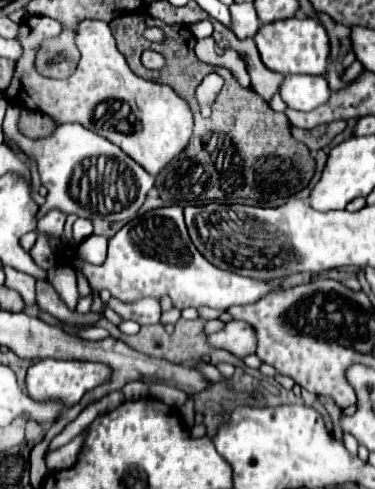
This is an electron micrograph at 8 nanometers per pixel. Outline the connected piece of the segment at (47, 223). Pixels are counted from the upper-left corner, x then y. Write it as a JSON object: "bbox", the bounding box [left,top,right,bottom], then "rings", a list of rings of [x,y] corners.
{"bbox":[38,209,66,237],"rings":[[[50,209],[42,219],[38,220],[38,229],[60,237],[64,229],[64,221],[66,221],[66,215],[60,209]]]}

